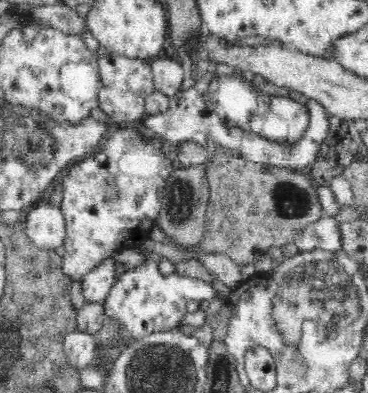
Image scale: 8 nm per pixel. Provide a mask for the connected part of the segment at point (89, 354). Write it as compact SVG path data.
M73 329L70 334L63 337L63 348L66 353L66 364L81 373L93 362L94 337L90 334L82 334Z

